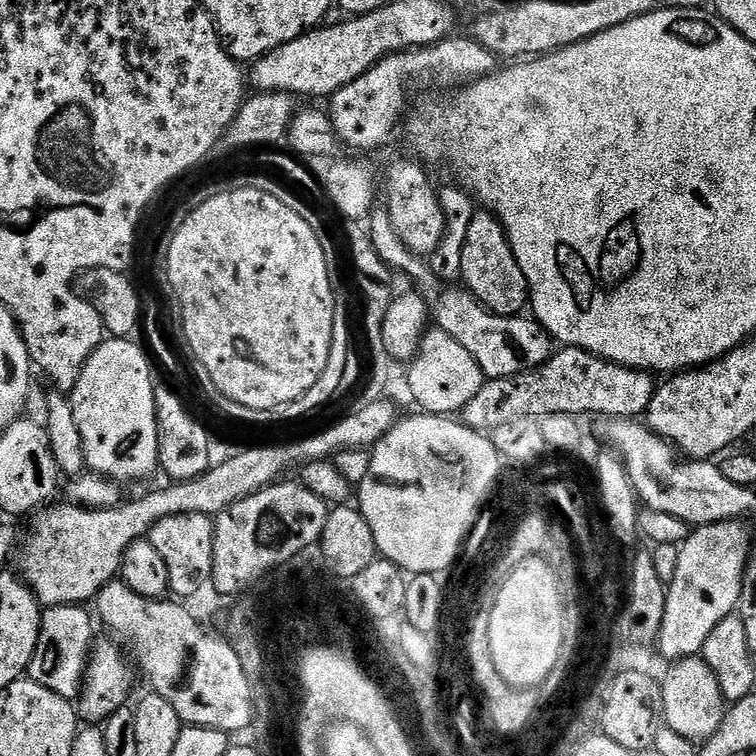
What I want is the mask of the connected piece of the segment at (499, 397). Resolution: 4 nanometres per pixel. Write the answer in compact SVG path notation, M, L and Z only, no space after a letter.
M561 347L548 358L546 363L533 365L511 375L510 378L487 379L478 394L467 403L460 413L462 422L476 431L491 432L500 425L508 425L518 419L542 419L545 416L572 416L598 414L600 418L637 419L647 413L656 389L655 377L640 369L628 368L604 360L592 352L578 347Z

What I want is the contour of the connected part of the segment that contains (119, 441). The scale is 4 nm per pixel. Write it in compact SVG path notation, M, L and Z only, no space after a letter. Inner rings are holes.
M108 338L90 354L82 376L70 394L74 421L82 436L85 465L93 473L108 477L117 482L124 480L140 480L159 465L158 430L156 429L156 389L152 384L152 368L150 356L143 347L139 348L132 338Z

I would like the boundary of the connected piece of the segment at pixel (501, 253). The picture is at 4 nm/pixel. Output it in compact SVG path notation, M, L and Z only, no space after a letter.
M478 210L474 218L470 218L470 226L466 226L460 280L463 287L474 293L478 302L495 316L519 316L529 307L526 274L522 274L522 266L518 266L518 258L514 258L506 230L493 212Z

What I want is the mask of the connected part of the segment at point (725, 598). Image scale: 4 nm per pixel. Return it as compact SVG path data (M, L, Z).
M740 520L701 524L683 537L674 578L666 584L665 614L658 637L660 652L668 662L700 656L714 626L737 611L743 572L754 551L752 536L744 524Z

